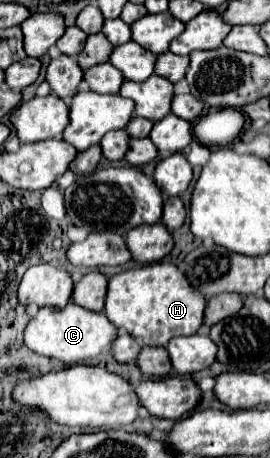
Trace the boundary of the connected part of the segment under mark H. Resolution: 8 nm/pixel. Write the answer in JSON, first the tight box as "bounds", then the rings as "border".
{"bounds":[104,262,204,346],"border":[[[154,262],[108,278],[104,306],[106,318],[116,328],[124,328],[142,346],[164,346],[176,336],[196,334],[202,326],[204,308],[204,296],[200,296],[200,292],[192,292],[184,274],[170,262]]]}

